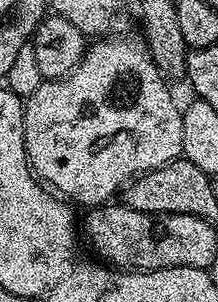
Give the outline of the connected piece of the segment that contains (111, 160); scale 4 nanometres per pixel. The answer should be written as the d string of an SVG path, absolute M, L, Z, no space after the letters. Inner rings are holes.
M95 41L95 43L86 48L83 52L83 59L76 65L75 70L71 72L71 74L66 75L63 79L53 79L50 81L40 82L40 87L36 89L35 92L32 93L31 96L26 96L24 105L23 105L23 136L25 137L25 149L27 150L27 161L31 165L32 172L36 179L42 181L52 192L58 193L62 198L70 201L72 204L78 205L78 203L84 203L84 208L90 209L93 207L97 207L100 205L107 205L112 202L111 199L120 194L126 188L127 184L131 182L132 179L143 174L144 171L152 171L153 169L157 169L158 167L164 167L167 163L171 163L177 158L180 158L183 153L183 146L181 145L181 121L183 120L183 112L177 106L175 108L175 103L171 100L171 91L167 88L168 80L164 78L161 74L159 67L153 61L153 57L151 56L150 51L147 49L147 45L143 41L137 41L137 43L103 43L107 41Z

